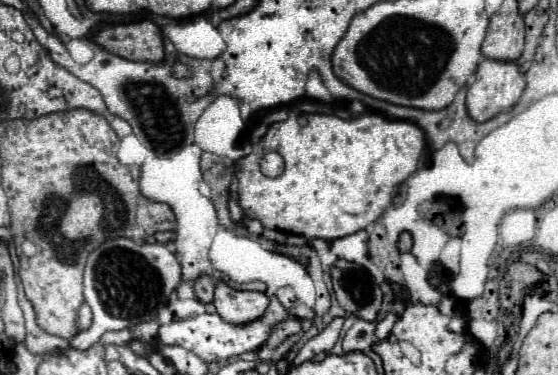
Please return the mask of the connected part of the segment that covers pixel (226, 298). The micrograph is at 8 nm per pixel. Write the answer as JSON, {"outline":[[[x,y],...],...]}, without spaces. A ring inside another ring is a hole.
{"outline":[[[223,281],[215,287],[215,301],[217,313],[223,321],[231,325],[247,325],[267,311],[269,297],[265,293],[251,293],[251,291],[237,291],[225,285]]]}

